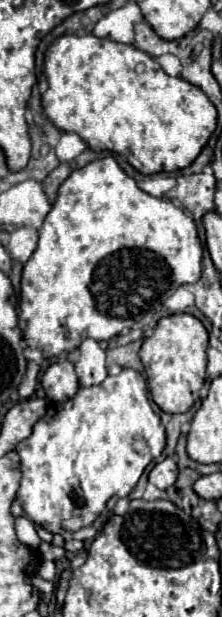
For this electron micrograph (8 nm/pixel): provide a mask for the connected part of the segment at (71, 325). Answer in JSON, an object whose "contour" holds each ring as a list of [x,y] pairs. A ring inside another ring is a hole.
{"contour":[[[111,156],[93,160],[73,170],[61,184],[59,196],[39,228],[37,250],[23,266],[19,306],[23,338],[27,346],[39,350],[43,358],[71,352],[85,338],[97,342],[109,340],[135,326],[145,314],[157,310],[175,288],[195,284],[201,278],[201,258],[203,246],[197,236],[197,226],[183,208],[167,198],[155,198],[143,192]]]}

